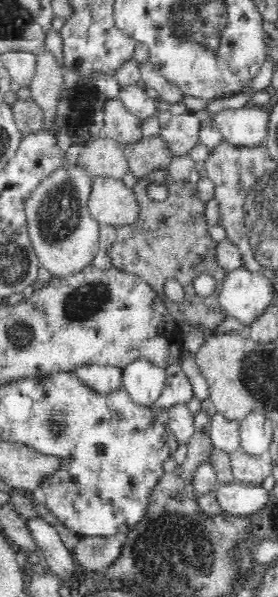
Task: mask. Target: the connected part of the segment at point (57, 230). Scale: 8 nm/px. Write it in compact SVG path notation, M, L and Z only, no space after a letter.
M58 168L25 202L27 230L39 266L52 275L70 275L92 263L99 249L99 224L90 217L86 200L91 178L82 170Z

